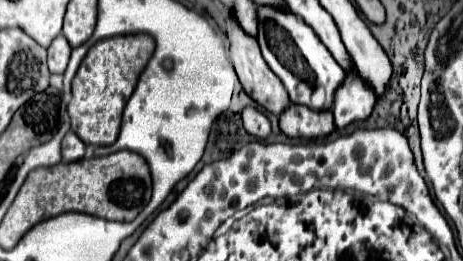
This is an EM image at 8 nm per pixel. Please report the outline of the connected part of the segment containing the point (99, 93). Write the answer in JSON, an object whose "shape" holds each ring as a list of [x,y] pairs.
{"shape":[[[128,34],[114,36],[96,42],[84,56],[74,80],[72,80],[72,100],[68,104],[68,114],[72,120],[72,132],[78,134],[86,144],[110,146],[116,142],[120,132],[122,110],[132,96],[138,76],[148,64],[154,52],[154,40],[148,34]]]}

